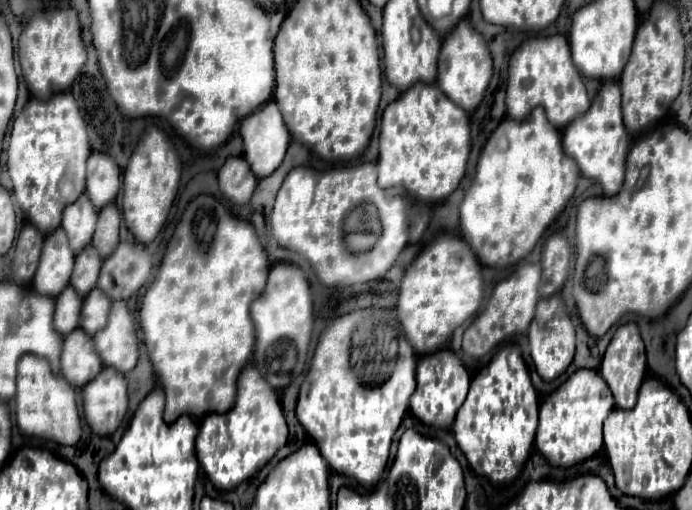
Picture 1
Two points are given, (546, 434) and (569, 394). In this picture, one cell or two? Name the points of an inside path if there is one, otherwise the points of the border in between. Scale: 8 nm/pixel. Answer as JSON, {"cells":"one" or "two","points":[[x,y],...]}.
{"cells":"one","points":[[554,424],[559,406],[567,388]]}

